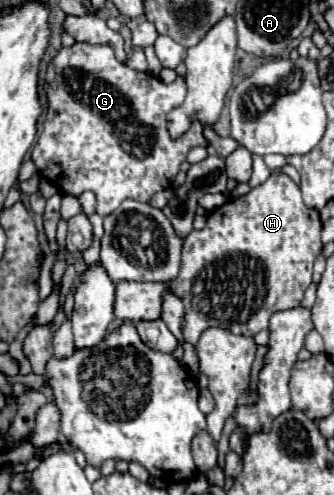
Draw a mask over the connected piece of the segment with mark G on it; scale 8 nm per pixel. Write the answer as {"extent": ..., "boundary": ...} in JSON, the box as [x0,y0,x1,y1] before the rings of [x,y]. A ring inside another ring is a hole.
{"extent":[32,43,208,217],"boundary":[[[76,43],[74,47],[64,47],[56,57],[54,61],[48,65],[48,71],[46,71],[46,93],[48,93],[48,113],[46,113],[46,123],[44,123],[44,131],[32,151],[32,161],[36,163],[40,175],[44,175],[48,181],[52,181],[60,191],[68,193],[68,195],[80,195],[82,191],[94,191],[96,197],[98,197],[98,215],[106,217],[110,215],[124,199],[138,199],[142,203],[150,203],[150,199],[154,197],[154,193],[158,191],[164,191],[168,187],[172,187],[172,181],[182,165],[182,161],[186,161],[186,155],[192,147],[196,145],[202,145],[202,143],[208,143],[204,137],[202,137],[202,123],[200,121],[192,121],[190,129],[180,135],[178,139],[172,139],[170,133],[168,133],[168,127],[166,127],[166,113],[170,113],[174,107],[180,107],[184,103],[184,97],[186,97],[186,83],[182,77],[178,77],[174,83],[166,85],[162,83],[158,77],[150,75],[150,73],[140,73],[132,67],[128,67],[126,63],[120,63],[116,57],[114,57],[114,49],[108,47],[108,45],[90,45],[90,43]]]}

